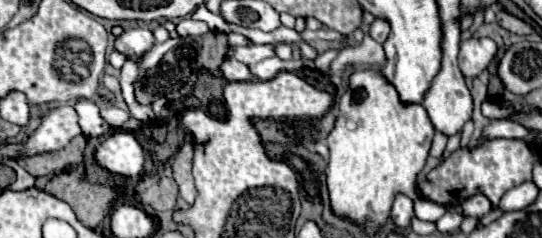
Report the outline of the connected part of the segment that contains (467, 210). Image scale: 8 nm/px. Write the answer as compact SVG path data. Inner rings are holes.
M474 194L474 198L466 198L466 202L462 202L462 208L466 216L476 216L476 218L482 218L492 210L490 200L484 194Z

